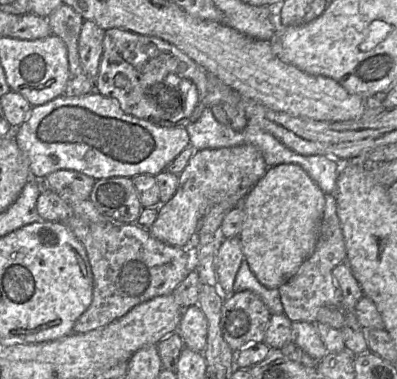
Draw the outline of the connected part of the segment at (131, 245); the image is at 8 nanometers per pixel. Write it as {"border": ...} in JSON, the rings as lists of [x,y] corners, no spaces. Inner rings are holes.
{"border":[[[71,215],[64,222],[85,247],[93,275],[93,299],[89,308],[77,319],[72,333],[82,334],[104,327],[127,314],[135,306],[155,297],[172,294],[192,268],[193,246],[180,248],[154,238],[148,229],[137,223],[92,223]]]}

